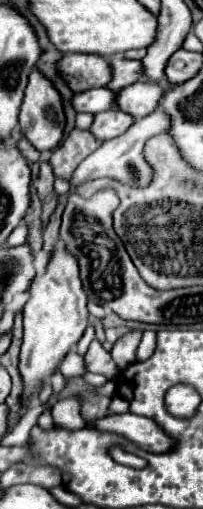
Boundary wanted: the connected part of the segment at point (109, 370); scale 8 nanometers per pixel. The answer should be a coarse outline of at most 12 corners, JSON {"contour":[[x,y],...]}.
{"contour":[[96,339],[84,355],[90,373],[114,379],[118,371],[110,353]]}

